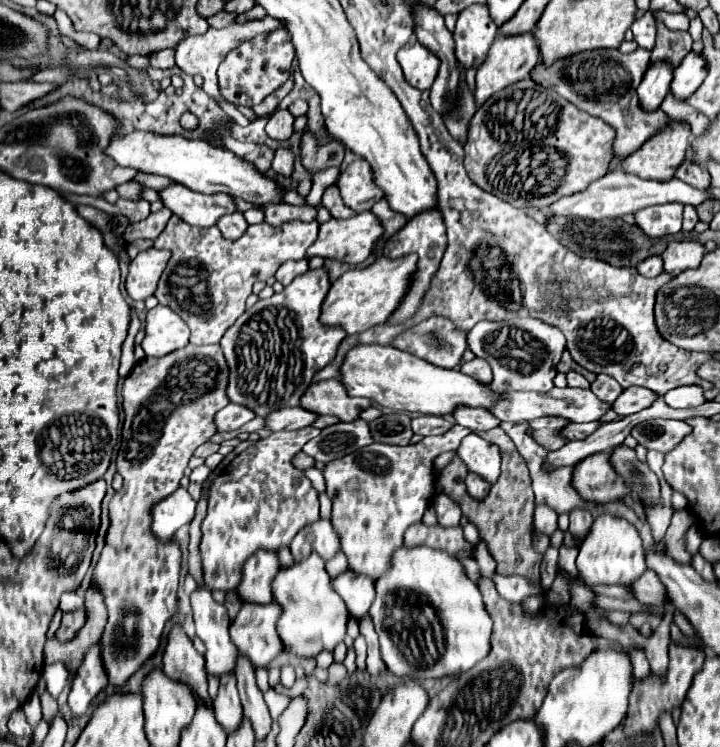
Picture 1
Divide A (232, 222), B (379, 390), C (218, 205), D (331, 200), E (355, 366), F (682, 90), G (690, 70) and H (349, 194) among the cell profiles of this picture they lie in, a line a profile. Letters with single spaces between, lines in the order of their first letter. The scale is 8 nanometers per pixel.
A
B E
C
D
F G
H

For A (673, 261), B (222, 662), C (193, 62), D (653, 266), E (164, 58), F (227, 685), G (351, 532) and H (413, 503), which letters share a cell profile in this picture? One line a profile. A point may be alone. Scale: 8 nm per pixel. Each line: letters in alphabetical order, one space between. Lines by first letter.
A
B
C
D
E
F
G H

